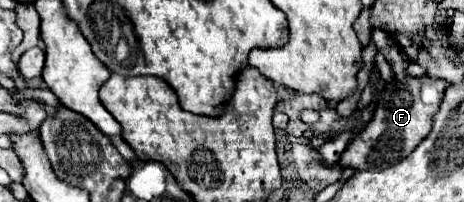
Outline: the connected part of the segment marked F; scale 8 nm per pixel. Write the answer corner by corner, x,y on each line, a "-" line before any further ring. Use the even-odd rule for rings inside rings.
374,29
372,39
374,39
378,51
382,51
386,61
390,63
390,67
394,71
394,79
384,85
382,95
378,97
378,107
374,111
374,119
370,119
370,123
366,123
366,131
362,131
362,135
354,135
354,139
352,139
354,143
350,141
346,151
340,157
342,167
352,167
358,171
360,169
380,171
380,169
386,169
388,165
402,161
406,155
410,155
410,151
414,151
414,147
418,147
418,143
422,139
426,139
426,135
432,131
432,117
438,111
438,107
442,103
442,95
448,87
446,83
442,83
438,79
410,77
406,73
410,59
406,59
406,55
402,55
402,49
398,47
398,43
394,41
394,37
390,33
386,33
382,29

